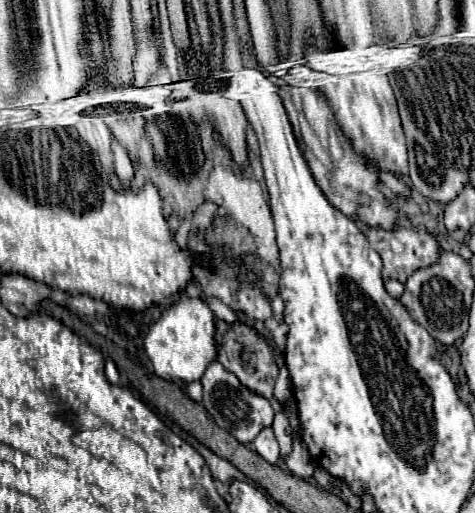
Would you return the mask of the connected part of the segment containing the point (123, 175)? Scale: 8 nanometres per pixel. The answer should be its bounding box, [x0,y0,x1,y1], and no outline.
[113,139,135,185]

